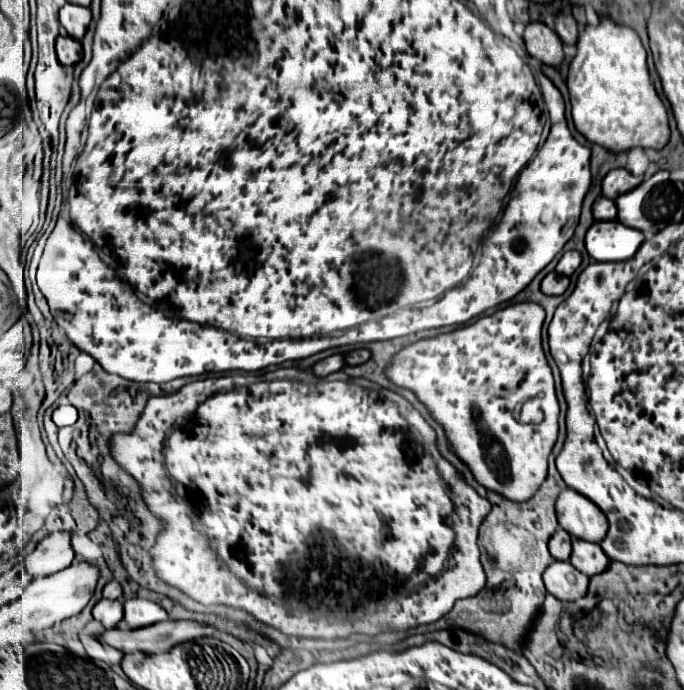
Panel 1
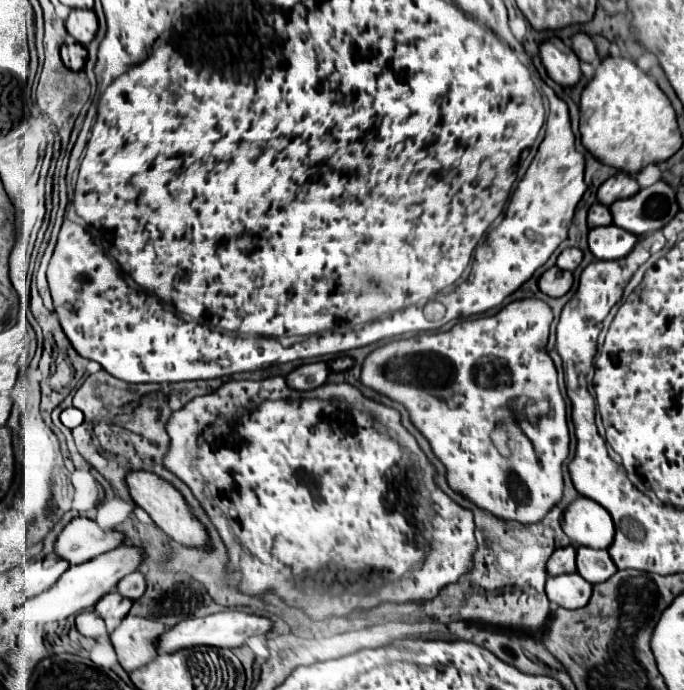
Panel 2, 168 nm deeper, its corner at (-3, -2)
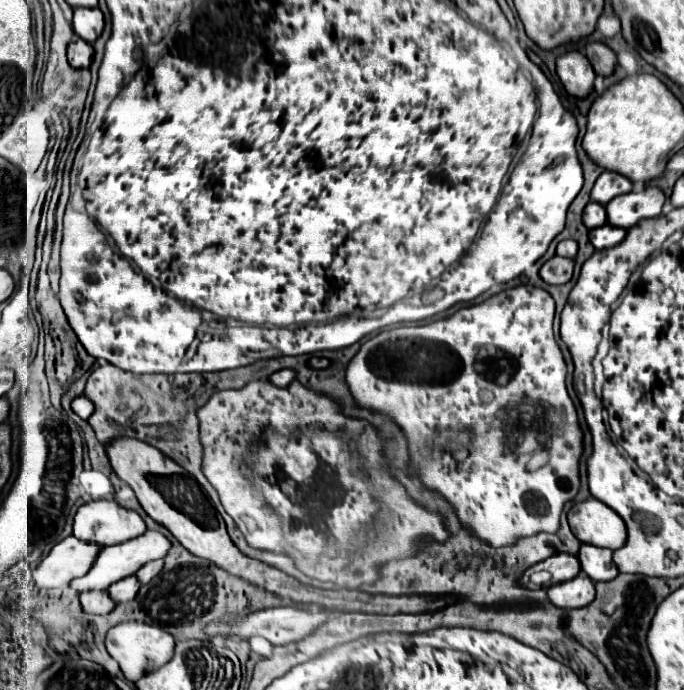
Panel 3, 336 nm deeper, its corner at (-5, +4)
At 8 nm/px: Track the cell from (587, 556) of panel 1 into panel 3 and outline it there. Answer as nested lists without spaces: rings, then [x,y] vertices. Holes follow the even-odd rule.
[[[584,543],[580,547],[578,561],[582,565],[582,571],[594,581],[612,581],[618,575],[618,569],[612,561],[612,551],[608,549]]]

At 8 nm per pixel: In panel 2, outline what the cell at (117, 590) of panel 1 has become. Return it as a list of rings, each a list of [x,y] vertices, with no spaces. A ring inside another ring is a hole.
[[[130,573],[116,585],[116,593],[120,593],[126,599],[132,599],[132,601],[142,597],[144,589],[146,589],[146,581],[144,581],[142,573]]]

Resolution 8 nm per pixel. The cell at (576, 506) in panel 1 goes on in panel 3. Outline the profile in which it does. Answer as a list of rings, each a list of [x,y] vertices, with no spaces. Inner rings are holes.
[[[594,497],[576,503],[568,511],[568,523],[572,527],[572,533],[582,543],[592,543],[596,547],[606,547],[612,551],[620,549],[628,537],[622,517]]]

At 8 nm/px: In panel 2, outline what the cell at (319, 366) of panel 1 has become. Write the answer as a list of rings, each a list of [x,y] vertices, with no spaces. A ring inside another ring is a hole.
[[[322,361],[306,363],[306,365],[300,365],[298,369],[294,369],[286,377],[286,383],[296,391],[308,391],[308,389],[324,385],[328,375],[330,375],[330,369],[326,363],[322,363]]]

